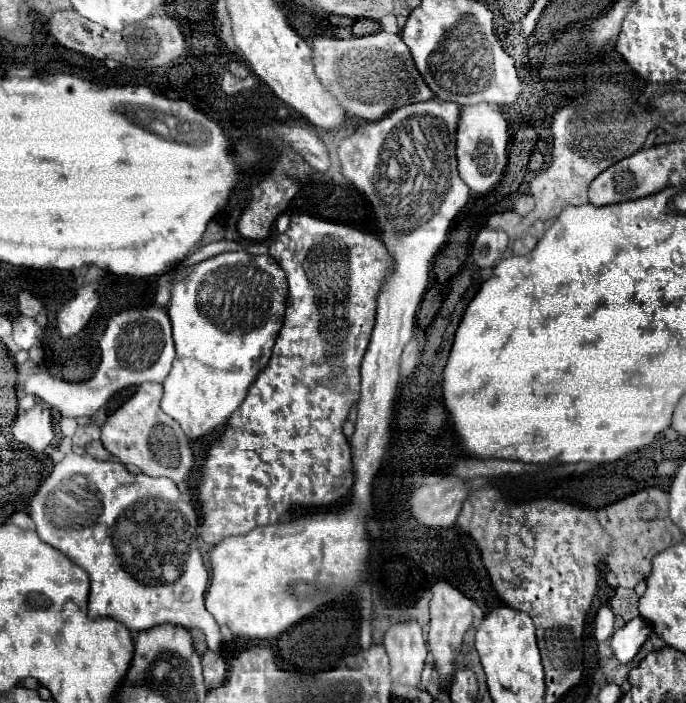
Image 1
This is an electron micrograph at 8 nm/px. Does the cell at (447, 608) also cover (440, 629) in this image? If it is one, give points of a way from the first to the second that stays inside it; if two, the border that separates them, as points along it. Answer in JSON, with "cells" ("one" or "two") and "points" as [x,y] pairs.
{"cells":"one","points":[[446,626]]}

